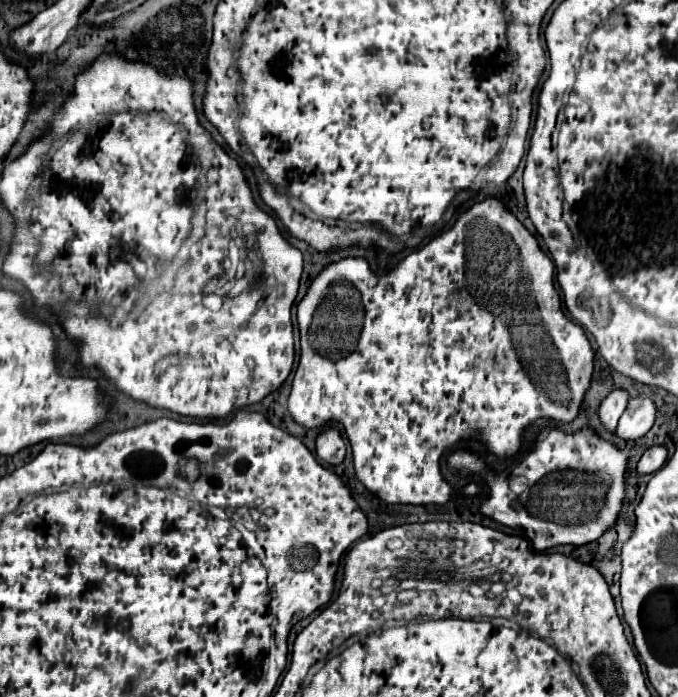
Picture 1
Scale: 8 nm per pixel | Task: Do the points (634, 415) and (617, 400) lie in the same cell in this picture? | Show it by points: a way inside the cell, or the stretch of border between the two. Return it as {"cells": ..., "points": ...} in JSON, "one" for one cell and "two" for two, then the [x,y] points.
{"cells":"two","points":[[616,432],[620,417],[622,417],[624,411],[626,410],[626,407],[628,406],[629,398]]}

